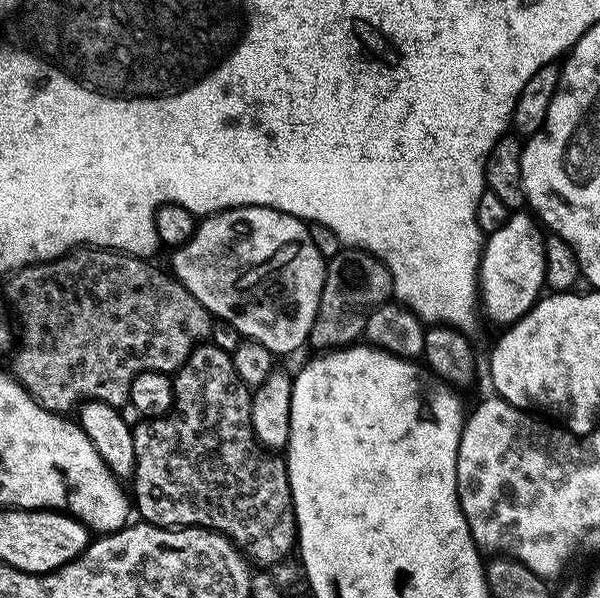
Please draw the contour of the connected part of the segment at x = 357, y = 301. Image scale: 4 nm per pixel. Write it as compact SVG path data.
M345 247L327 261L323 279L323 295L319 295L319 311L309 332L308 344L321 347L344 347L354 344L364 334L367 319L375 307L386 304L393 292L393 277L385 264L372 253L356 247Z

